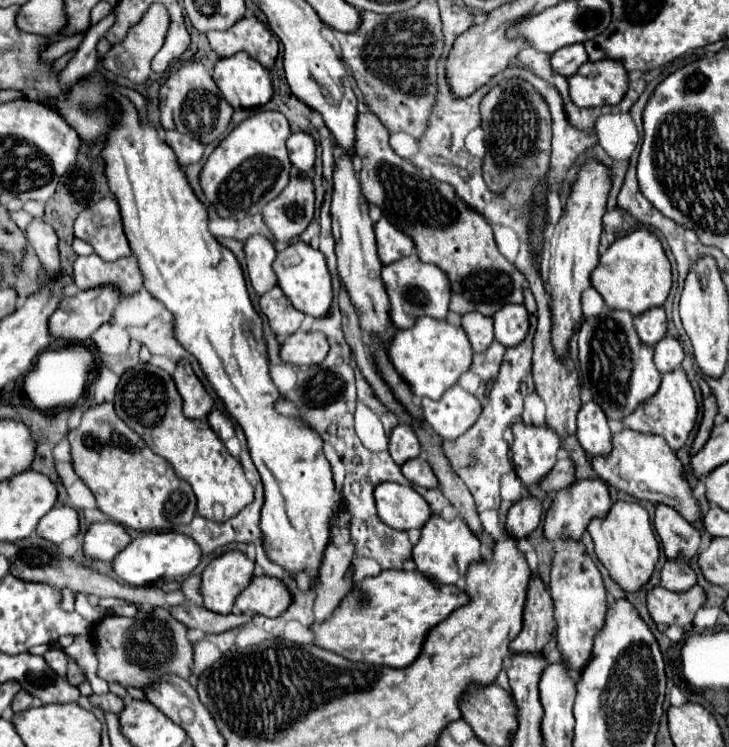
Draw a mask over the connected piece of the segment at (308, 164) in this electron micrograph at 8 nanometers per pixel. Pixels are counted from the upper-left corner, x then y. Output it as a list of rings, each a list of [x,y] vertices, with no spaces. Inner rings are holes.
[[[305,132],[291,134],[287,140],[287,150],[289,150],[291,164],[295,166],[293,172],[297,176],[309,176],[309,172],[315,164],[315,142],[313,142],[313,138]]]

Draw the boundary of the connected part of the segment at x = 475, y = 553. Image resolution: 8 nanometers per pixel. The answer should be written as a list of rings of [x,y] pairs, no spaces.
[[[433,514],[423,526],[419,542],[413,546],[413,562],[417,564],[417,570],[435,586],[455,586],[457,580],[467,572],[467,566],[481,560],[481,542],[459,516],[451,522],[445,522],[441,516]]]

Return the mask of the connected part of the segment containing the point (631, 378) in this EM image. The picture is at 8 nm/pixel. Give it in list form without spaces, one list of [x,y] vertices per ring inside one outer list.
[[[605,310],[601,316],[587,320],[579,330],[579,360],[583,386],[609,420],[623,422],[659,390],[661,374],[653,364],[653,348],[639,340],[629,312]]]

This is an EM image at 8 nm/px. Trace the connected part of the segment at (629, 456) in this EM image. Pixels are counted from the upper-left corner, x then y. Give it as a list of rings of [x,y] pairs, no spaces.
[[[621,430],[613,436],[613,452],[607,458],[591,458],[591,464],[597,476],[609,486],[631,494],[639,500],[649,500],[655,504],[667,504],[675,508],[687,522],[691,522],[703,534],[701,506],[685,478],[681,460],[661,436],[647,436],[635,430]]]

